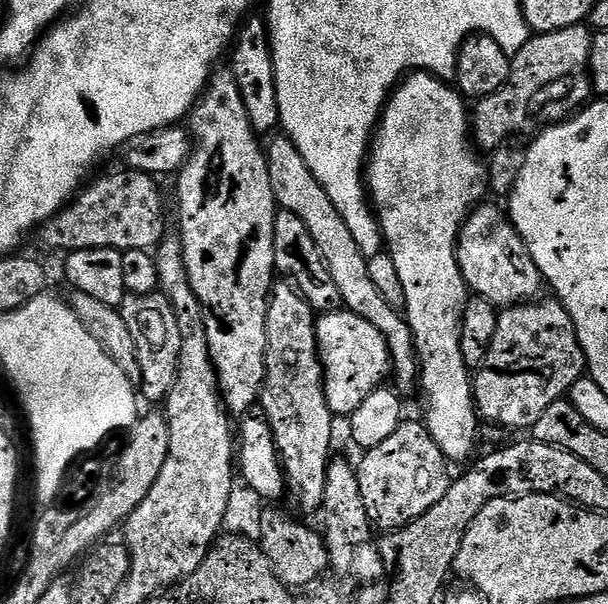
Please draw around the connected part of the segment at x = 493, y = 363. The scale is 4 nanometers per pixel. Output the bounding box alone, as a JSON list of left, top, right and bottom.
[472,296,587,431]

